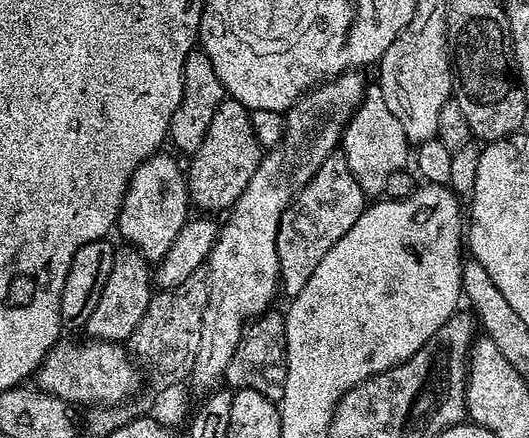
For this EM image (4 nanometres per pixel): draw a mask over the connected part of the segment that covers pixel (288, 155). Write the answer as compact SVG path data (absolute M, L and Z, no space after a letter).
M350 71L348 73L341 73L337 77L330 77L329 80L320 82L316 87L304 93L301 98L292 105L291 108L284 114L285 130L283 131L283 139L278 145L272 146L262 156L259 167L255 167L255 175L251 175L251 181L247 183L247 187L243 187L243 195L239 195L239 199L234 203L233 208L228 210L229 217L218 228L217 242L213 245L213 250L209 252L209 260L207 262L207 272L209 275L209 294L207 295L207 311L203 311L203 335L199 335L199 355L195 355L195 367L191 374L192 384L197 385L213 385L209 387L217 387L222 384L225 372L227 371L227 363L231 363L231 355L235 355L235 347L239 347L239 339L243 335L245 326L253 320L254 317L261 316L270 308L269 305L273 301L273 296L278 296L279 282L282 280L282 273L279 271L279 251L277 250L277 236L279 235L279 223L281 216L287 211L287 207L293 202L297 192L303 187L307 187L307 183L315 175L315 171L319 171L319 167L323 167L323 163L328 157L334 156L335 150L338 148L341 135L345 132L345 124L349 122L349 118L353 116L357 110L357 104L365 98L365 86L367 84L366 78L361 78L362 74L357 71Z

